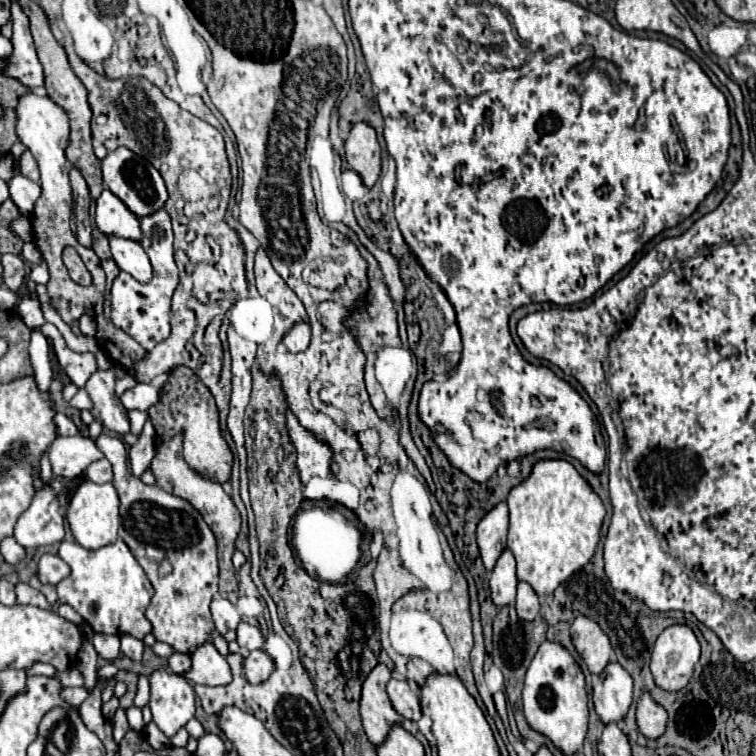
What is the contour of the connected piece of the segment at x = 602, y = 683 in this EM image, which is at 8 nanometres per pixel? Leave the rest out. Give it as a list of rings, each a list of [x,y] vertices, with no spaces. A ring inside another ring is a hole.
[[[611,661],[597,679],[593,687],[593,703],[595,711],[603,723],[619,721],[625,717],[633,697],[633,679],[631,675],[617,663]]]

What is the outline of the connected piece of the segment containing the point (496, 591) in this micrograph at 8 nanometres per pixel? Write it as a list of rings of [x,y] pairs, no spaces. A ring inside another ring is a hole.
[[[505,549],[501,553],[501,557],[497,559],[493,571],[491,571],[491,579],[489,579],[489,587],[491,587],[491,599],[497,607],[509,605],[515,601],[515,589],[517,589],[517,575],[515,575],[515,557],[509,549]]]

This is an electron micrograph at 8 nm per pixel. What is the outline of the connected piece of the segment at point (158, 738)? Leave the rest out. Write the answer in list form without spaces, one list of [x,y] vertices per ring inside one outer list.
[[[153,721],[145,727],[145,737],[147,737],[147,741],[151,743],[153,749],[163,749],[163,747],[169,747],[171,745],[169,737],[165,737],[165,733]]]

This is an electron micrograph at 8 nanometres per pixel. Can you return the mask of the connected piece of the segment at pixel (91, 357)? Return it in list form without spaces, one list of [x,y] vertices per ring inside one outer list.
[[[45,323],[41,327],[41,331],[43,331],[45,337],[51,337],[59,365],[69,375],[71,383],[75,383],[77,387],[85,387],[87,379],[97,371],[95,353],[75,353],[75,351],[71,351],[67,347],[63,335],[59,333],[59,329],[53,323]]]

